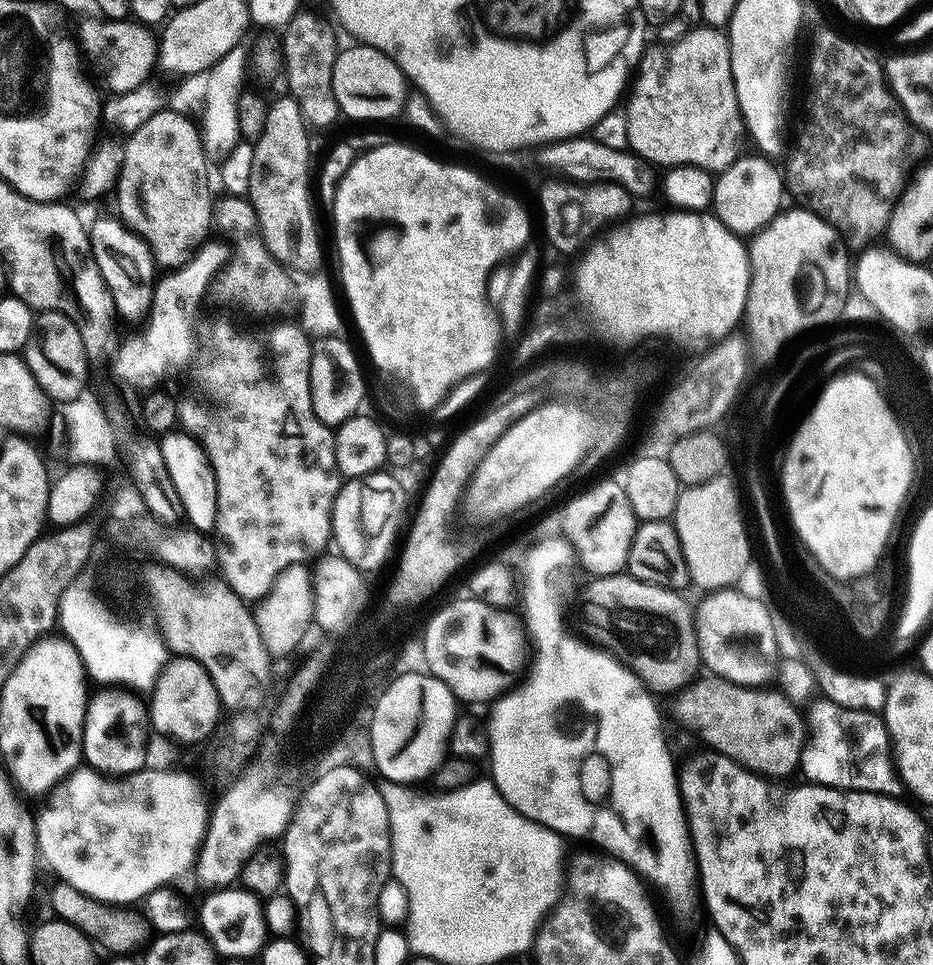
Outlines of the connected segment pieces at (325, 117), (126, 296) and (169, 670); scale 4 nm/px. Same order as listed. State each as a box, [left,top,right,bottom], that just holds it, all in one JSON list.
[[282,11,340,129],[90,218,158,321],[150,656,222,744]]

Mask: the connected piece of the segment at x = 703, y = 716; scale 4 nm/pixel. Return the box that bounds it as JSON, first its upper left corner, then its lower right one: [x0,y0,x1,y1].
[672,675,806,778]

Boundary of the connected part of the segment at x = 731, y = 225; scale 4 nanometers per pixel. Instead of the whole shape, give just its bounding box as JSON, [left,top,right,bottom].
[711,154,786,238]

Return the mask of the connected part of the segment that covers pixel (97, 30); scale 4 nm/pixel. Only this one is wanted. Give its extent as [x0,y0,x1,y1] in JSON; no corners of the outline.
[78,18,158,94]

